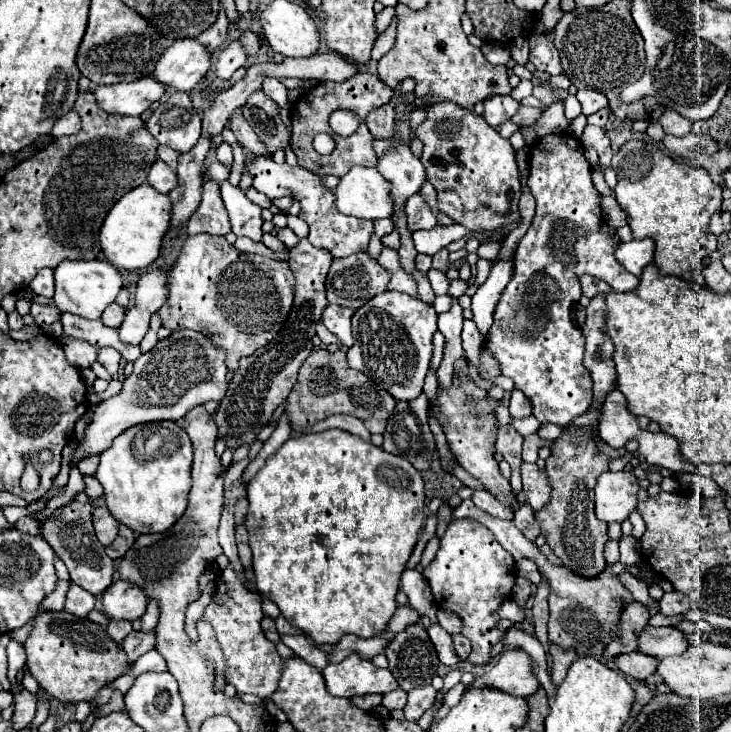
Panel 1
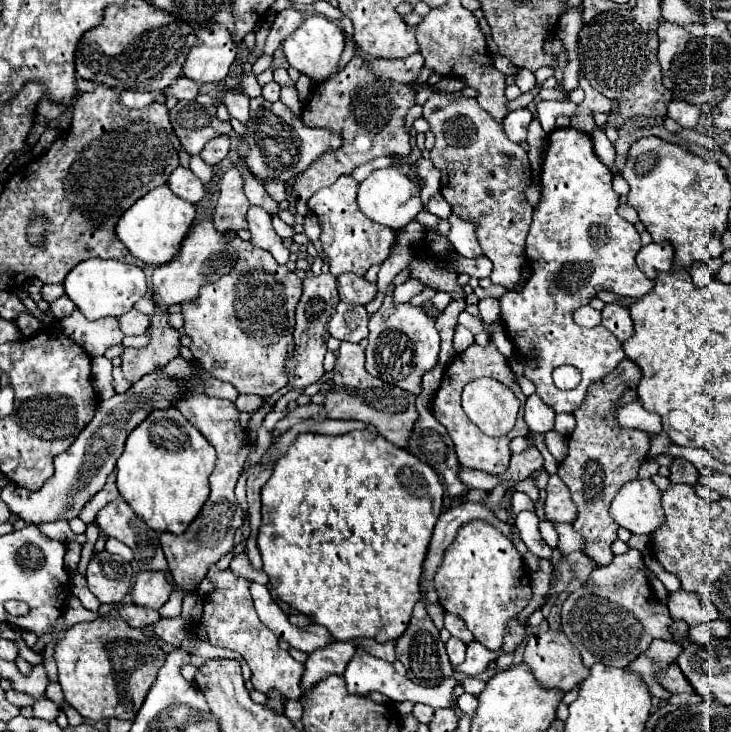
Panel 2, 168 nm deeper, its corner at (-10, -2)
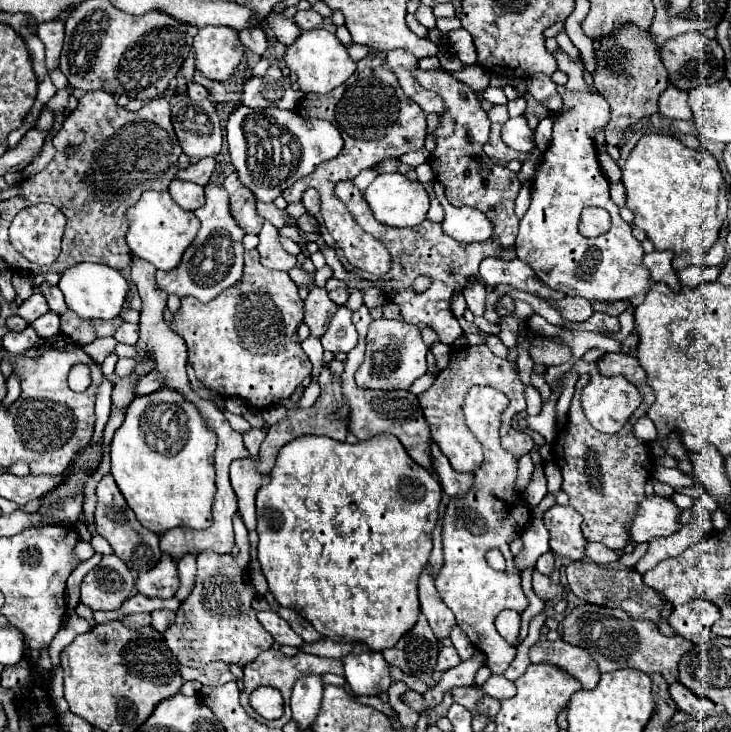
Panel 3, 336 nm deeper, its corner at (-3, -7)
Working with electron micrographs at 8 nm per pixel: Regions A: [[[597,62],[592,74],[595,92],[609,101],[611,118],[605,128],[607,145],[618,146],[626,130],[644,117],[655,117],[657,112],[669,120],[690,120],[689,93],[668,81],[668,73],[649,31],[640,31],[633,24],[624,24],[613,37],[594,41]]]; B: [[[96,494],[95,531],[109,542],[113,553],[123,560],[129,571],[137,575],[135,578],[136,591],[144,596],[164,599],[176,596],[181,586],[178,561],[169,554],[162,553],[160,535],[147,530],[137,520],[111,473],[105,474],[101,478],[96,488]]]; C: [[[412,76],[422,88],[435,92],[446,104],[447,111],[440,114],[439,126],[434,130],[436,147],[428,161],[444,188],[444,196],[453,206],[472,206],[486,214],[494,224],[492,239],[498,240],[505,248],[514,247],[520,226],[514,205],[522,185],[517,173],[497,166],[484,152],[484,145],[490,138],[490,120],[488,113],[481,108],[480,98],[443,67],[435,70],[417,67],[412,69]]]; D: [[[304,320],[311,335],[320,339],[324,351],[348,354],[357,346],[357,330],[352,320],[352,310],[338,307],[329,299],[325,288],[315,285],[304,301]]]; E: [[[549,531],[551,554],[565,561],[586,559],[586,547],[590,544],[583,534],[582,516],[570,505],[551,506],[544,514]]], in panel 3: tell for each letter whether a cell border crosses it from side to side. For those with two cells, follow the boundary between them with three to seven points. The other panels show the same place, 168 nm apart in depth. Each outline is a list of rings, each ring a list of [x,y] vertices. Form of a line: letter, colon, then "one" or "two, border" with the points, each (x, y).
A: two, border (668, 81), (658, 97), (657, 107), (659, 111)
B: two, border (162, 553), (156, 564), (148, 570), (136, 574)
C: one
D: two, border (338, 307), (329, 319), (321, 338)
E: one

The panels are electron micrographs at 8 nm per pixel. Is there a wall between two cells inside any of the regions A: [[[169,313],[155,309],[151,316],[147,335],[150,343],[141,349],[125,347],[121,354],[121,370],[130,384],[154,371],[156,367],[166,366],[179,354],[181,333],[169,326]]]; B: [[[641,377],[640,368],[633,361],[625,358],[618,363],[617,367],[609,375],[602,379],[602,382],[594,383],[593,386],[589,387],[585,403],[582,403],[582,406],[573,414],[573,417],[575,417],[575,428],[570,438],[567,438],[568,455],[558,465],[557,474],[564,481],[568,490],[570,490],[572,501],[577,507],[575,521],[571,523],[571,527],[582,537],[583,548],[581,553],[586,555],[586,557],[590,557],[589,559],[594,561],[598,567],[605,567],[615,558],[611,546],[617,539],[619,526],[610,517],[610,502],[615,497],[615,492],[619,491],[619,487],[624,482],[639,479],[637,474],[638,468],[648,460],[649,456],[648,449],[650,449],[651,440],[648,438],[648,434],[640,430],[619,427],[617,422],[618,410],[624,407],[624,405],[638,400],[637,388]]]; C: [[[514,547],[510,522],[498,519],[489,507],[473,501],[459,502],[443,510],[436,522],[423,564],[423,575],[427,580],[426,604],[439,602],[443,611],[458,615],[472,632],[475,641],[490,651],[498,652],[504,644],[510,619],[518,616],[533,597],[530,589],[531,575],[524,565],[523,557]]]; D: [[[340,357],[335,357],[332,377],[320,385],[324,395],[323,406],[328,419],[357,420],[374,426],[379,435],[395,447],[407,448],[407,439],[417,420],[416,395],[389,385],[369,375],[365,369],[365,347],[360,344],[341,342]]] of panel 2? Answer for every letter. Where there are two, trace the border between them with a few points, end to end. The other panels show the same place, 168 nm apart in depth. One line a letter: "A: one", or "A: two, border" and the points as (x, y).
A: one
B: one
C: two, border (512, 539), (480, 519), (466, 522), (442, 553), (433, 573), (432, 585), (438, 601)
D: one

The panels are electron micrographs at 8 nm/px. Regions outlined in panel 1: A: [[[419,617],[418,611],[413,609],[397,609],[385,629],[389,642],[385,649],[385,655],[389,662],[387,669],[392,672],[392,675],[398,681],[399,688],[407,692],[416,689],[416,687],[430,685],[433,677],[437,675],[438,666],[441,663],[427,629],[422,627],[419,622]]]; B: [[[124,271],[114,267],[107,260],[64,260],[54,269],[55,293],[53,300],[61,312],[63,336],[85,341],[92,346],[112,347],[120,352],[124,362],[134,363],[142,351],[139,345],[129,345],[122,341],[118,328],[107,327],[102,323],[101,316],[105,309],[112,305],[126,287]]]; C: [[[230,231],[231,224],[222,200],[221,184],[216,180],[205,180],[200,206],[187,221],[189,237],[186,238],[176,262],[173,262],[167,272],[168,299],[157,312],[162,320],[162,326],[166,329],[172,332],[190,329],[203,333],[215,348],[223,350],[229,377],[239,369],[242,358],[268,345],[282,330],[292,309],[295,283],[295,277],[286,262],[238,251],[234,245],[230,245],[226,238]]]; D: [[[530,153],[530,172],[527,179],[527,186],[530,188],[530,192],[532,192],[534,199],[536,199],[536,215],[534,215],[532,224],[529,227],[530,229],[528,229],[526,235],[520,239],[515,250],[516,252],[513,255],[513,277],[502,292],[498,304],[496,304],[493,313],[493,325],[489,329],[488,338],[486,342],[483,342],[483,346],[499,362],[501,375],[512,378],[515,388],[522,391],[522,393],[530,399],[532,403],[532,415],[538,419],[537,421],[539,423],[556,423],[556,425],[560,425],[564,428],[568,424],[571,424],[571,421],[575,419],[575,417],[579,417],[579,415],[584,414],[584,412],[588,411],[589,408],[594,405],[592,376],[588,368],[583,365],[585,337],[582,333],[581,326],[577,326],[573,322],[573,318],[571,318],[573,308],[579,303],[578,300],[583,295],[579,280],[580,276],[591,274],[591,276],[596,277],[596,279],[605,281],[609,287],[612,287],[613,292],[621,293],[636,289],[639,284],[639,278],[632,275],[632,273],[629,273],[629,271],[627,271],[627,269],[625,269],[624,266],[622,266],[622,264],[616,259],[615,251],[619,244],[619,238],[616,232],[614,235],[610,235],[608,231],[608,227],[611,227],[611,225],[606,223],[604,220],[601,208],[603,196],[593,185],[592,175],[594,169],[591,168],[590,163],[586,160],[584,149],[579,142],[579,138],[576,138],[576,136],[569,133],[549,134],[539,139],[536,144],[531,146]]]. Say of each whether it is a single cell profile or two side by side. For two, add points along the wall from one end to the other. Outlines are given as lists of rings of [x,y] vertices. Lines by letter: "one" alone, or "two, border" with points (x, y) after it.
A: two, border (418, 622), (408, 624), (389, 642)
B: two, border (61, 313), (67, 311), (84, 318), (100, 319)
C: two, border (189, 236), (204, 232), (225, 237)
D: one

